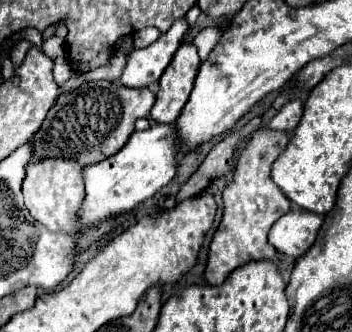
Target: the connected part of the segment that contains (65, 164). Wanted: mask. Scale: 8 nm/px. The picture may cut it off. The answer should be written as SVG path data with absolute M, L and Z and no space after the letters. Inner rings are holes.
M69 158L29 160L25 168L25 180L23 180L23 198L25 198L25 208L37 222L41 222L53 232L55 230L69 232L77 224L75 216L85 198L83 168L79 166L79 162Z

